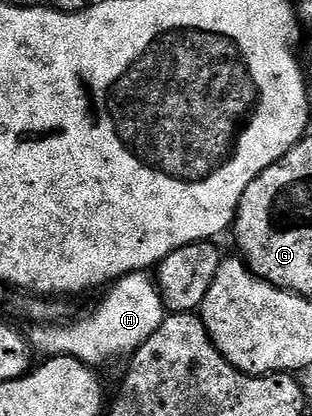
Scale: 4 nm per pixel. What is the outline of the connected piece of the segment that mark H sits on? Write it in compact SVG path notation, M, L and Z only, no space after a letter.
M134 271L122 276L105 292L107 295L103 297L102 304L87 319L75 318L61 325L31 326L30 335L28 333L29 350L35 356L42 355L38 357L67 355L95 369L102 369L105 363L121 355L133 355L140 345L144 345L144 341L148 341L148 337L152 337L152 333L156 333L156 329L160 329L168 314L155 280L148 276L146 271Z

